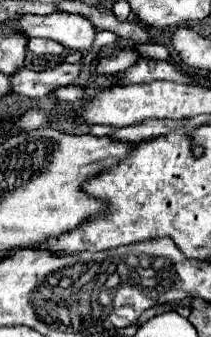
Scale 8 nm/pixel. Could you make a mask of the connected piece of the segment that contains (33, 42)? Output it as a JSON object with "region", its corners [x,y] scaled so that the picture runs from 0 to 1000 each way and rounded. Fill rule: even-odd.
{"region":[[[161,110],[133,128],[133,145],[161,151],[171,163],[303,163],[303,134],[246,122],[246,116],[199,116],[199,110]]]}

